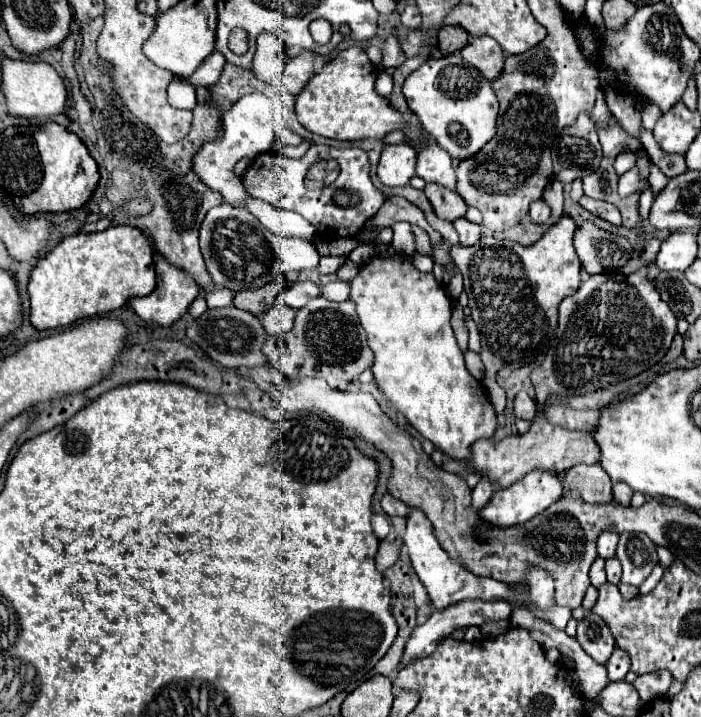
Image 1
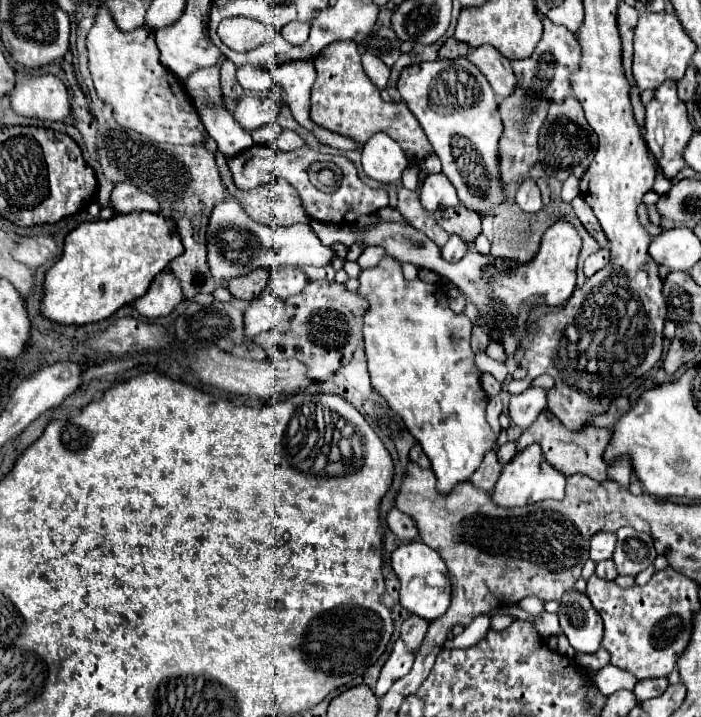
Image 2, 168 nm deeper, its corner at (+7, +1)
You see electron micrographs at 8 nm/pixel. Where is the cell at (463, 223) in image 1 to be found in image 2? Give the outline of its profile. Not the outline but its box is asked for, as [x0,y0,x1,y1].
[441,235,467,261]

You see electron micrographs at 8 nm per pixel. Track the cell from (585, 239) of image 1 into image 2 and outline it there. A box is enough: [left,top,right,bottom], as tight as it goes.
[585,249,609,277]

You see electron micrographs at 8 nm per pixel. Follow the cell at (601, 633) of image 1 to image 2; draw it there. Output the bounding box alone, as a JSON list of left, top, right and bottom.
[559,589,603,653]

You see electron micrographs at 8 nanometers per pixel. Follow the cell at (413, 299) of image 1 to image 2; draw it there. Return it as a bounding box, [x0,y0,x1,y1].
[359,257,499,495]

